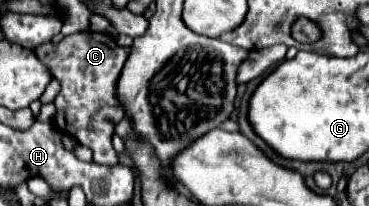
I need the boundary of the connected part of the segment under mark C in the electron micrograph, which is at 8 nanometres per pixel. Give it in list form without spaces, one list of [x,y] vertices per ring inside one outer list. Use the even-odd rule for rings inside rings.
[[[80,31],[64,37],[58,45],[44,43],[34,51],[62,85],[62,91],[54,101],[58,109],[54,117],[58,129],[90,147],[94,153],[92,161],[100,165],[116,165],[118,153],[114,151],[110,137],[114,127],[124,119],[124,111],[116,99],[116,79],[126,57],[130,55],[130,49],[120,47],[108,33]]]

